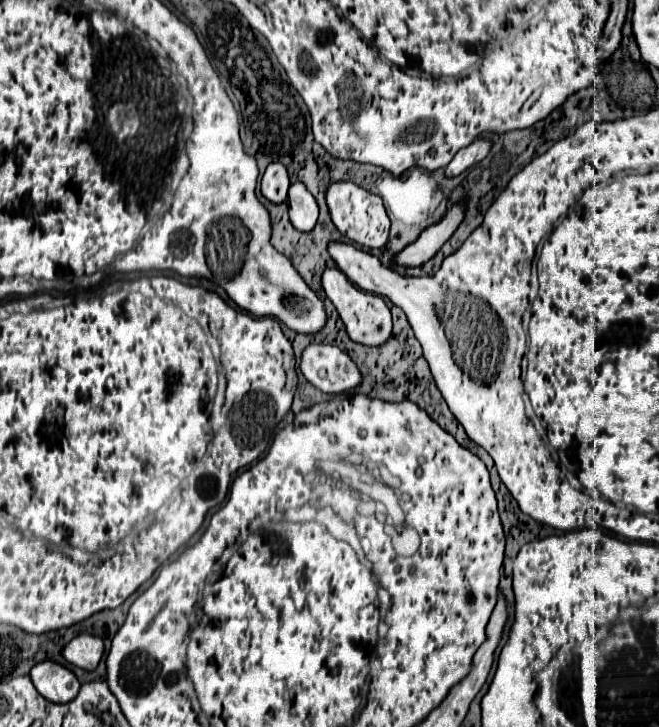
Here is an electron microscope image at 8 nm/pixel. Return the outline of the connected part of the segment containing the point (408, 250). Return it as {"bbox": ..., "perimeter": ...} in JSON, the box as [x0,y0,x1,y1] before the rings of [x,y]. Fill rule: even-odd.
{"bbox":[395,205,463,267],"perimeter":[[[455,205],[453,209],[445,213],[445,217],[439,223],[427,227],[415,243],[407,245],[395,257],[395,263],[403,267],[417,267],[417,265],[427,263],[441,249],[441,245],[453,235],[453,231],[459,227],[461,221],[463,221],[463,209]]]}

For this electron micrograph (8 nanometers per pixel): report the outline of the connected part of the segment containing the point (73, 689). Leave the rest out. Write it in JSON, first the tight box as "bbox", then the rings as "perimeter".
{"bbox":[31,661,81,703],"perimeter":[[[41,661],[31,669],[31,681],[35,689],[51,703],[69,703],[77,697],[81,683],[63,665],[53,661]]]}

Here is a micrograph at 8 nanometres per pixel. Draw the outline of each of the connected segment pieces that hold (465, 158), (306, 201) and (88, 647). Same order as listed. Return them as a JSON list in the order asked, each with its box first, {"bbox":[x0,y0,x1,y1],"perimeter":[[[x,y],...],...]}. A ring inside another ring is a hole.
[{"bbox":[445,139,491,177],"perimeter":[[[477,139],[475,145],[463,147],[459,153],[455,153],[455,157],[451,159],[451,163],[445,167],[445,177],[461,175],[469,167],[473,167],[475,163],[479,163],[481,159],[485,159],[487,153],[489,153],[489,147],[491,147],[491,143],[485,141],[485,139]]]},{"bbox":[287,183,319,233],"perimeter":[[[293,183],[289,187],[287,203],[289,203],[289,219],[293,227],[299,229],[301,233],[309,233],[317,223],[319,207],[303,183]]]},{"bbox":[63,633,105,671],"perimeter":[[[83,633],[83,635],[77,635],[71,643],[65,645],[63,657],[75,667],[93,671],[99,665],[103,651],[105,651],[105,645],[103,645],[101,637]]]}]

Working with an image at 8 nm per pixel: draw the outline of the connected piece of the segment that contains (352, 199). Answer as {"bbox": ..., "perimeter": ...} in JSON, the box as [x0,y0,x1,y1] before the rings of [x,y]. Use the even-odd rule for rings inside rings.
{"bbox":[325,181,389,249],"perimeter":[[[339,181],[339,183],[331,183],[327,187],[325,201],[327,201],[329,213],[331,213],[331,221],[341,235],[345,235],[353,243],[359,243],[369,249],[381,249],[387,243],[389,217],[387,217],[387,211],[383,207],[383,201],[379,195],[361,189],[353,181]]]}

